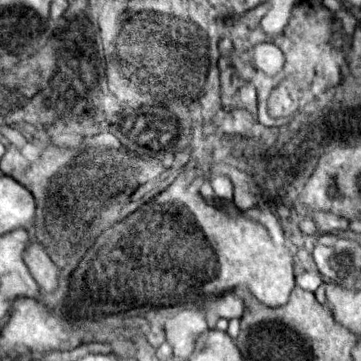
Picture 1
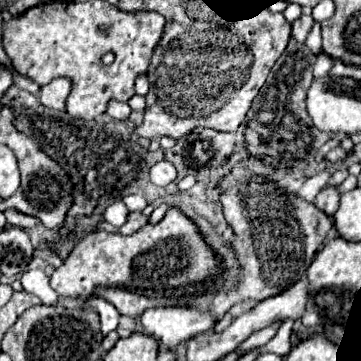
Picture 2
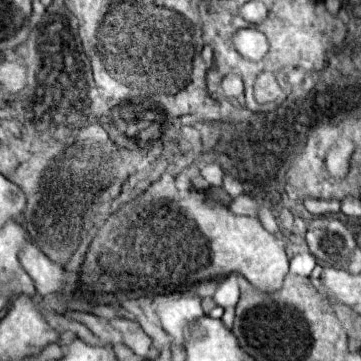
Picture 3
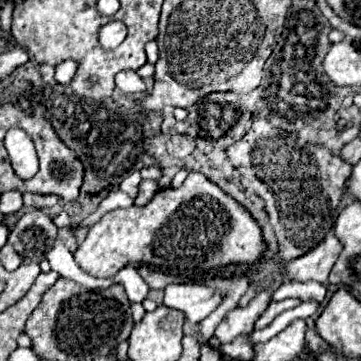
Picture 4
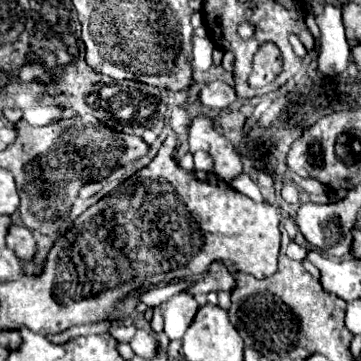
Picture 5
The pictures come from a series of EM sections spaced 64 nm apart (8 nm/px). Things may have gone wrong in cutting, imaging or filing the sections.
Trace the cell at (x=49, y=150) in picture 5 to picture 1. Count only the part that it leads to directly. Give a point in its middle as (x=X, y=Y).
(x=72, y=187)

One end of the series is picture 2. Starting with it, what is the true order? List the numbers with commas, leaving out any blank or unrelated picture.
2, 4, 3, 1, 5

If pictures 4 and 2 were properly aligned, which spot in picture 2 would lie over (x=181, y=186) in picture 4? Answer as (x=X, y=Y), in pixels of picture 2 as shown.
(x=159, y=215)

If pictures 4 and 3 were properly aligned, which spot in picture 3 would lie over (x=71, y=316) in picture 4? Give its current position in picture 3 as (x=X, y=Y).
(x=293, y=322)

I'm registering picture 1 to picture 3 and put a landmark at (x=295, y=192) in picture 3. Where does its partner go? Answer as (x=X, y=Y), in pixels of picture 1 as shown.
(x=304, y=208)

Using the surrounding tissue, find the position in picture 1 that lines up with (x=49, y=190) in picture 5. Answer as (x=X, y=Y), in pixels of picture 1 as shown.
(x=67, y=207)

